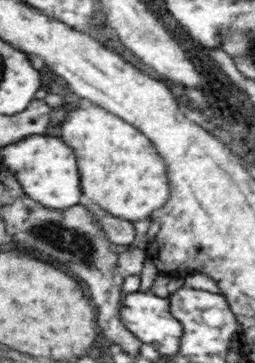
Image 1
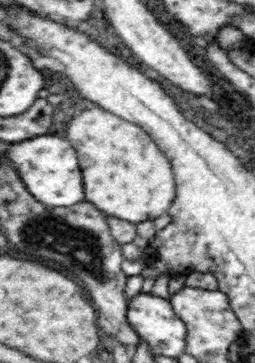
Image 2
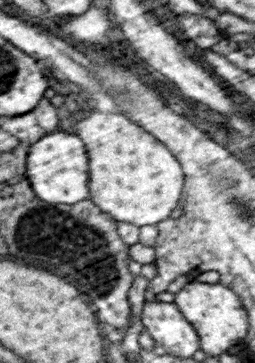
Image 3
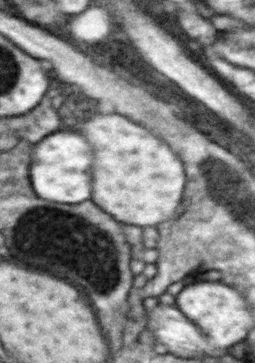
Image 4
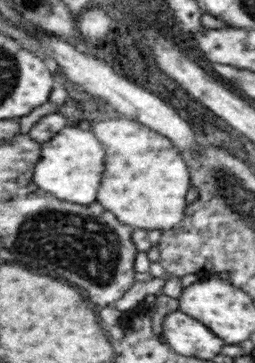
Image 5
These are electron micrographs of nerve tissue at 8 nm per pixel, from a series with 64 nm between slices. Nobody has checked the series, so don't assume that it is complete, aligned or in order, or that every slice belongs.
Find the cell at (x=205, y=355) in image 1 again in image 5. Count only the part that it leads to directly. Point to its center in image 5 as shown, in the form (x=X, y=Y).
(x=229, y=314)

